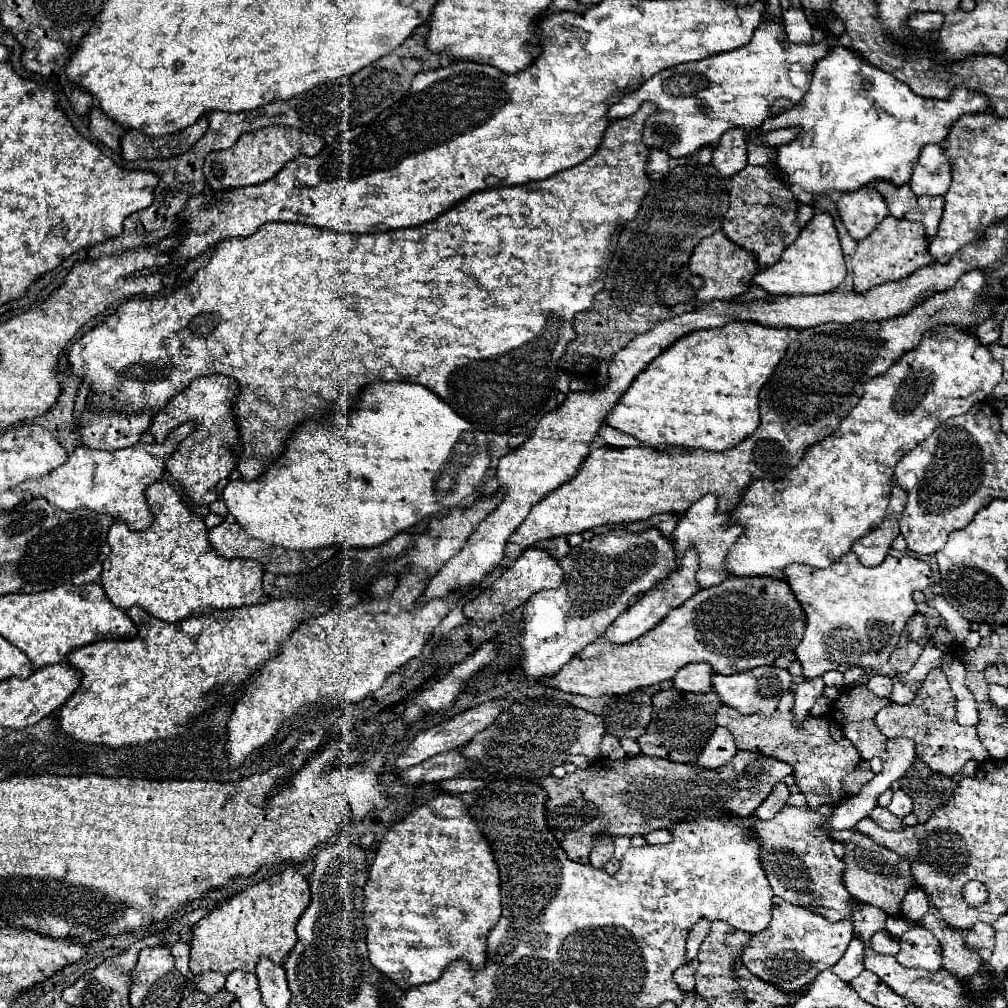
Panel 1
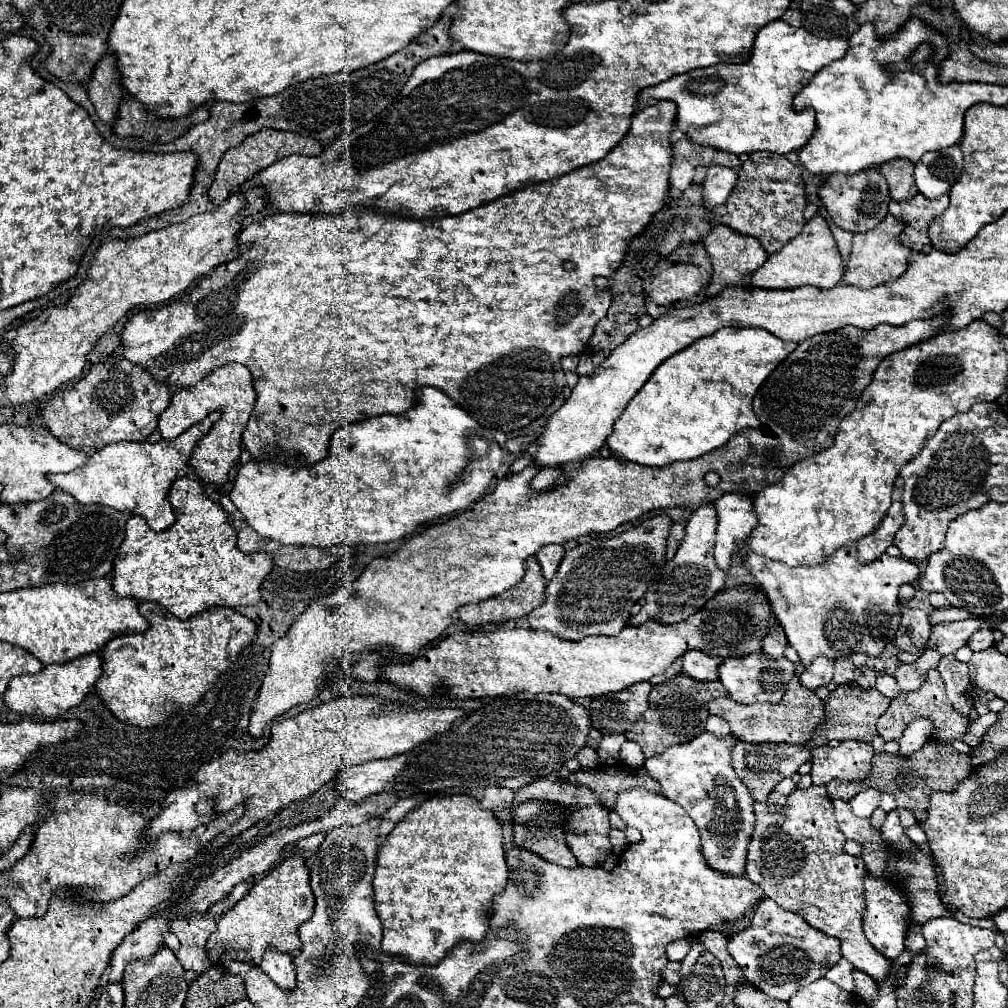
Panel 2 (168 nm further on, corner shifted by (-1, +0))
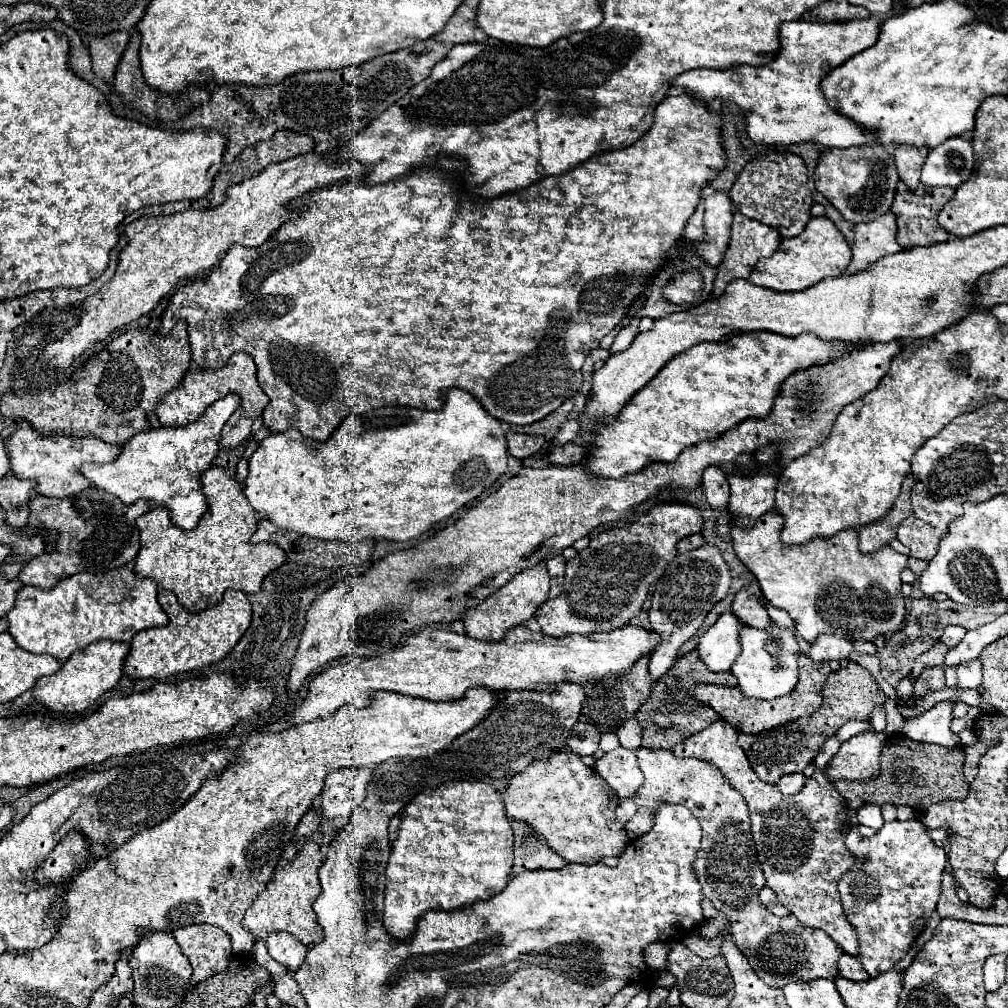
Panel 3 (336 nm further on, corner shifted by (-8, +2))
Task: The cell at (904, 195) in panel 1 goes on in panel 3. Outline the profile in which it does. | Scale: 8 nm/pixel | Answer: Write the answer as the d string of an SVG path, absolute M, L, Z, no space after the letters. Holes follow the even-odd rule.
M895 149L895 153L893 153L895 165L897 165L897 173L899 173L901 181L911 191L915 191L919 187L919 183L921 183L919 181L919 173L921 173L921 167L925 163L927 151L929 149Z

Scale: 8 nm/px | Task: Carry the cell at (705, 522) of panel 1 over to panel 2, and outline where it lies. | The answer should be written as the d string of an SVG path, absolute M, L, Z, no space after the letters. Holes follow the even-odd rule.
M724 493L716 501L718 531L714 557L722 571L730 567L730 559L736 553L736 541L748 539L756 527L758 517L754 513L754 497L744 493Z

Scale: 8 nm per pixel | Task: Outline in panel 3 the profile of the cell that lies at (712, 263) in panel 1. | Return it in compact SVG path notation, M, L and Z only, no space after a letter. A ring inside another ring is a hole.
M735 213L733 215L733 225L731 225L731 239L729 239L729 247L723 255L723 261L721 265L717 267L717 277L715 277L715 283L713 283L713 297L721 297L727 283L733 281L733 279L747 279L751 275L751 271L755 269L757 261L763 259L763 257L771 257L777 247L781 243L781 237L779 233L773 229L773 227L765 227L761 225L759 221L753 221L741 213Z

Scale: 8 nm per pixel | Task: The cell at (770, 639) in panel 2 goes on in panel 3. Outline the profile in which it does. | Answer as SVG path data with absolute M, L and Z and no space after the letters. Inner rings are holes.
M755 581L735 595L731 611L739 617L739 621L743 625L749 625L749 627L755 627L755 629L767 629L775 623L767 615L765 597L763 597L763 593L761 593L761 589Z

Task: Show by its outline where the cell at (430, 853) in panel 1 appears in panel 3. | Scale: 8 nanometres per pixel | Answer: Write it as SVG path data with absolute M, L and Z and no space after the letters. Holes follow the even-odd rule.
M449 781L449 783L439 785L433 791L423 791L403 809L403 819L401 819L401 825L399 825L399 835L397 835L397 839L391 845L391 857L389 857L389 863L387 863L387 869L385 869L383 925L385 925L385 929L395 939L399 939L399 941L411 939L415 935L415 931L417 931L417 923L419 923L421 915L425 915L429 911L455 911L455 909L473 905L475 901L491 899L493 895L497 895L497 891L501 891L507 885L509 875L511 875L511 867L513 867L513 831L511 831L511 825L509 825L509 817L505 815L503 801L501 801L499 793L491 785L481 783L481 781L475 781L475 783L469 783L469 781Z

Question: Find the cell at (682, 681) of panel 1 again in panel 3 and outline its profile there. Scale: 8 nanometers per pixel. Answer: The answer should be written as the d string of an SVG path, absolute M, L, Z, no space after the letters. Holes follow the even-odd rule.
M727 611L723 613L715 625L711 625L701 637L697 645L699 659L715 673L725 673L735 663L741 653L739 645L739 619Z

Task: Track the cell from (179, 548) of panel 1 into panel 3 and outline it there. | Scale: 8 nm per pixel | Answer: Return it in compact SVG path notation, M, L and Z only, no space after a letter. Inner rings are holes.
M223 467L207 469L201 475L201 491L205 493L205 497L209 501L209 509L199 519L199 523L193 531L183 531L183 529L175 527L171 523L169 511L165 507L155 507L137 519L137 527L141 533L141 547L135 557L135 567L133 567L137 577L153 579L159 585L159 589L171 591L179 599L179 603L187 611L193 611L193 613L217 605L227 589L237 589L245 595L261 591L263 579L273 569L277 569L285 563L285 553L275 543L257 543L257 545L249 543L251 535L257 531L257 513L247 505L247 501L243 497L243 489L239 487L235 477L227 469L223 469Z

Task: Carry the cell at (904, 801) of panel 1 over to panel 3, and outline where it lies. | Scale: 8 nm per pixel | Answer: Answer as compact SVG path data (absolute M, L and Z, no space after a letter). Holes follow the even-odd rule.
M891 821L885 823L875 837L861 837L857 827L853 827L847 837L845 837L847 849L859 857L857 863L845 877L839 881L839 893L843 901L845 915L849 923L857 931L859 939L859 961L867 969L871 977L877 977L889 969L893 969L911 949L913 941L919 937L919 921L921 921L921 931L927 919L927 913L935 911L939 893L941 893L941 875L947 865L947 855L945 849L937 847L929 835L925 833L925 825L921 821Z

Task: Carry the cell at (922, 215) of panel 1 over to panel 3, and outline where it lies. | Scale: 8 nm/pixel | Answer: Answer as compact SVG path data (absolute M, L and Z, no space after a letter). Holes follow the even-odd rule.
M919 185L915 191L897 191L895 201L891 211L897 215L897 241L901 247L911 249L911 247L919 247L919 245L937 245L937 243L945 243L949 239L949 235L937 225L937 213L941 211L941 207L955 195L953 187L941 187L941 189L925 189L925 185Z

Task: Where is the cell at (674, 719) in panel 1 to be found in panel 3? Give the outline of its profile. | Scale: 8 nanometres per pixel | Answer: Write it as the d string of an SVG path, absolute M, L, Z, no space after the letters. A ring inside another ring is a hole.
M691 651L683 657L679 657L679 661L663 675L657 679L655 687L651 689L651 695L647 699L647 703L637 711L637 721L643 727L643 745L645 747L653 747L653 749L671 749L679 743L683 743L687 737L691 737L693 733L709 727L713 721L719 719L719 715L705 703L697 701L693 695L695 685L721 685L721 687L735 687L737 679L733 677L733 673L713 673L709 671L709 667L697 657L697 651ZM653 713L663 713L667 715L673 725L663 729L659 727L651 715Z

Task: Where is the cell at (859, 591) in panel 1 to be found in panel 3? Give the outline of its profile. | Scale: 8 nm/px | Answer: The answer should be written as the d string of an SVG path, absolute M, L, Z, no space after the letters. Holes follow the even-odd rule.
M769 511L751 531L731 527L733 535L733 549L739 561L757 577L757 583L765 595L765 599L789 613L795 621L799 635L807 643L815 643L821 633L831 633L837 637L845 637L849 641L875 641L877 635L891 635L901 629L905 621L905 601L901 595L901 571L909 567L907 555L893 551L889 545L879 549L877 553L863 555L859 551L859 537L853 529L845 529L829 539L813 539L805 545L781 545L779 539L781 531L781 517Z

